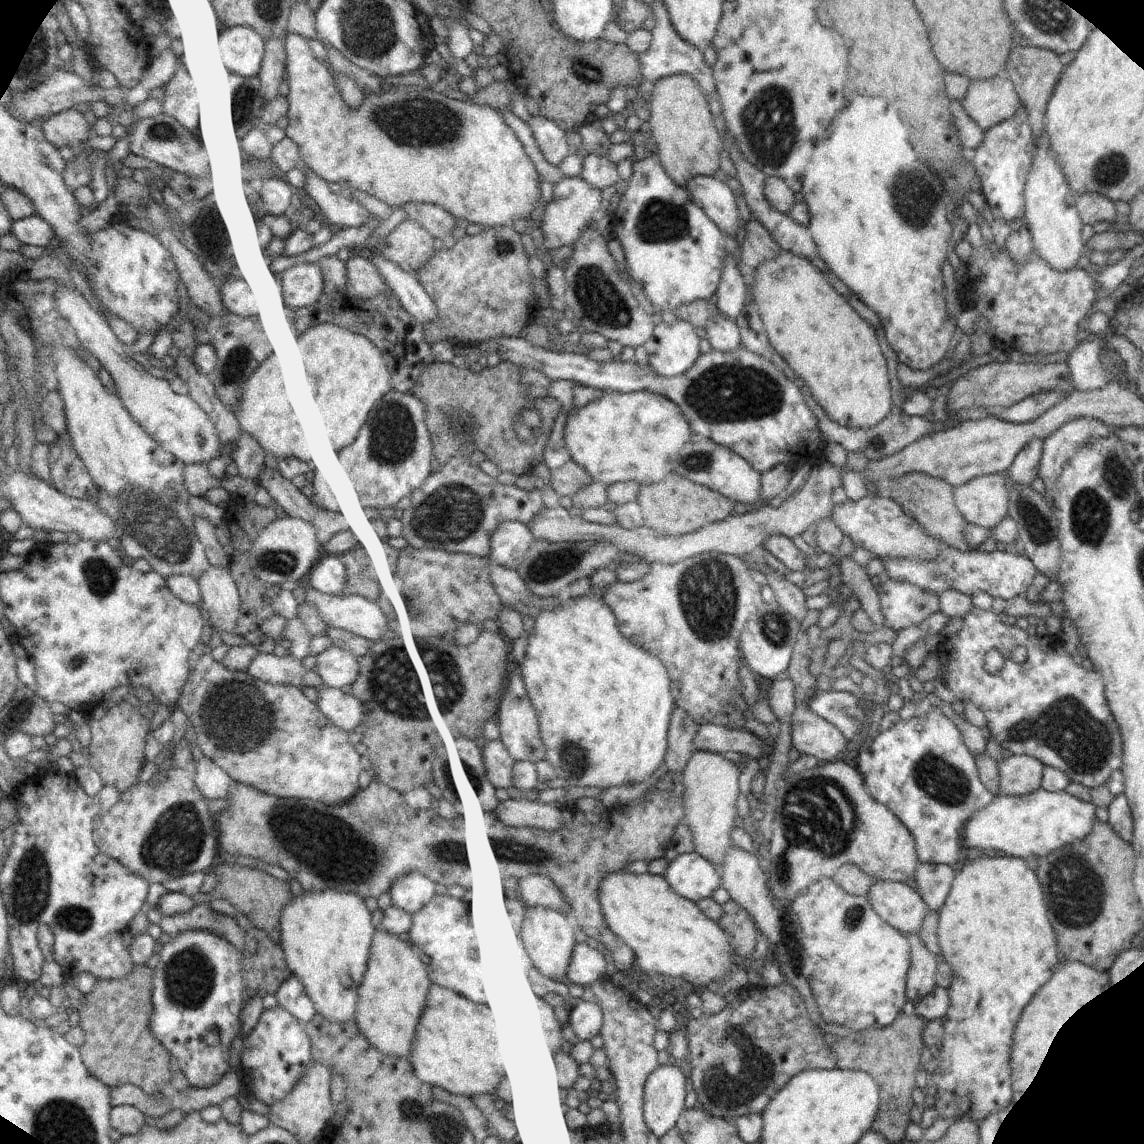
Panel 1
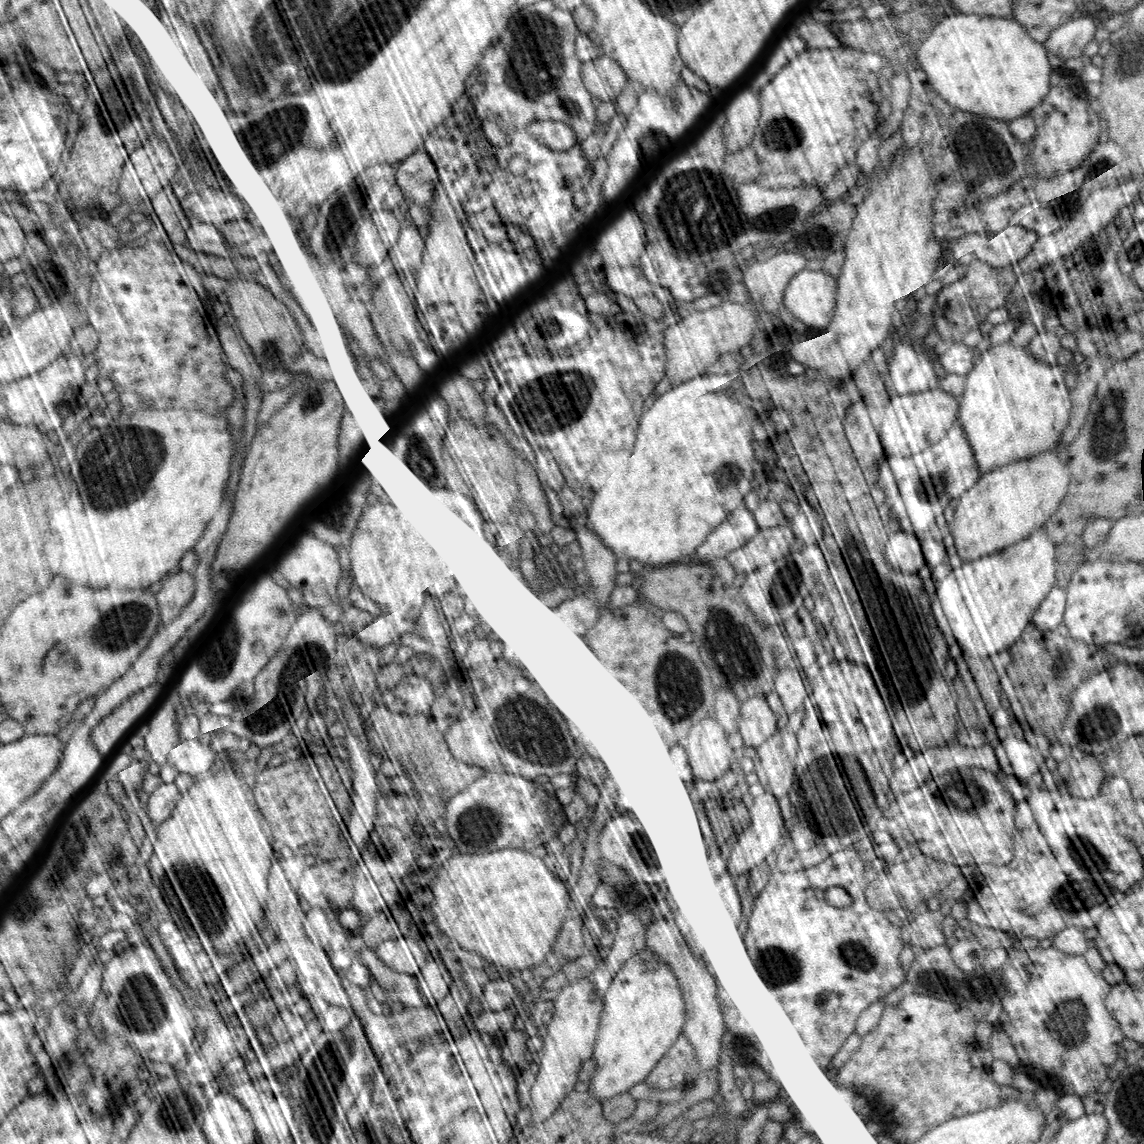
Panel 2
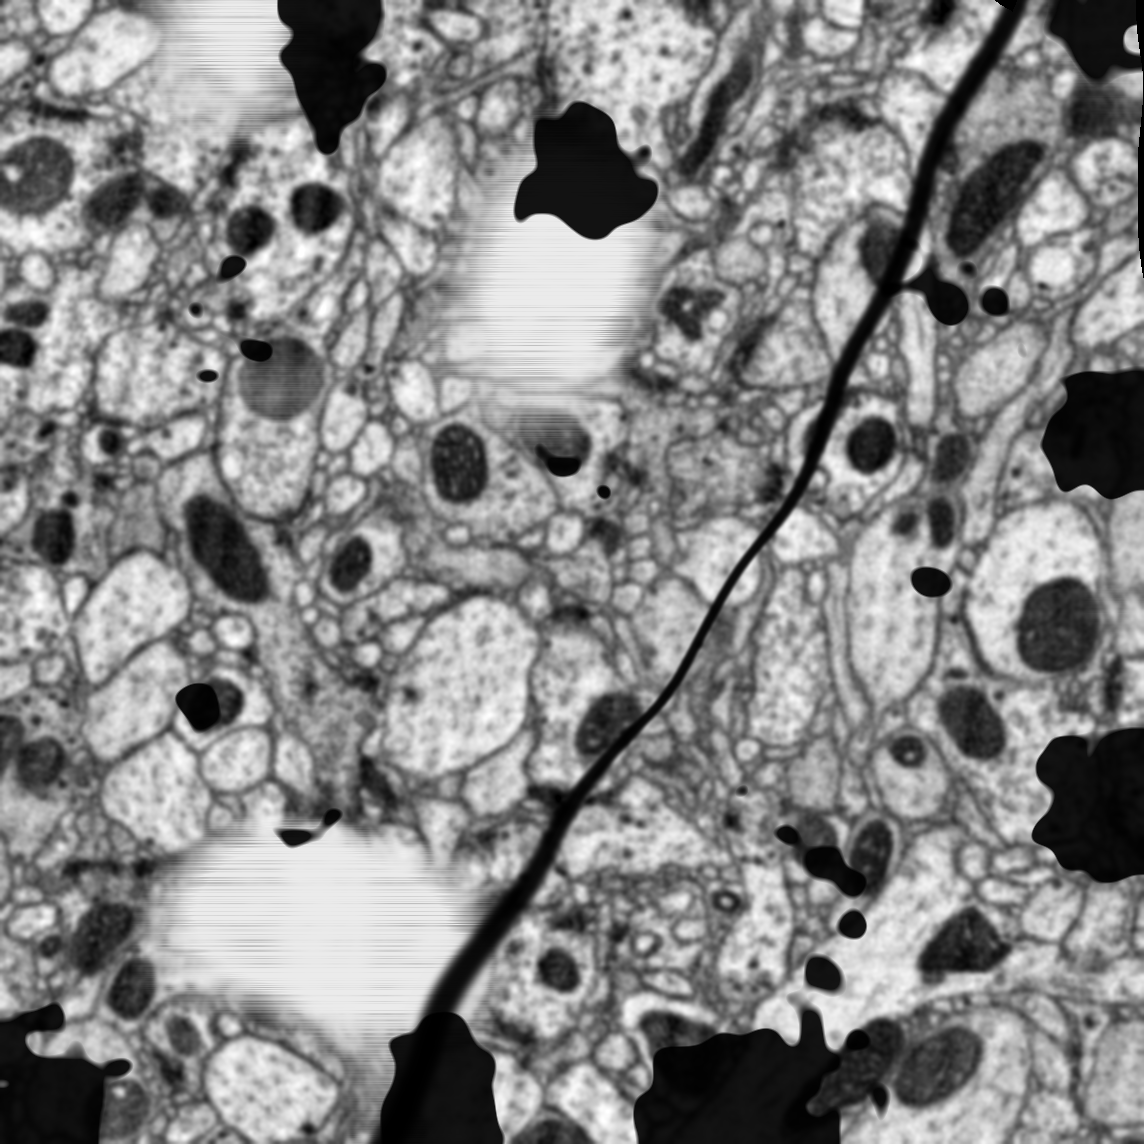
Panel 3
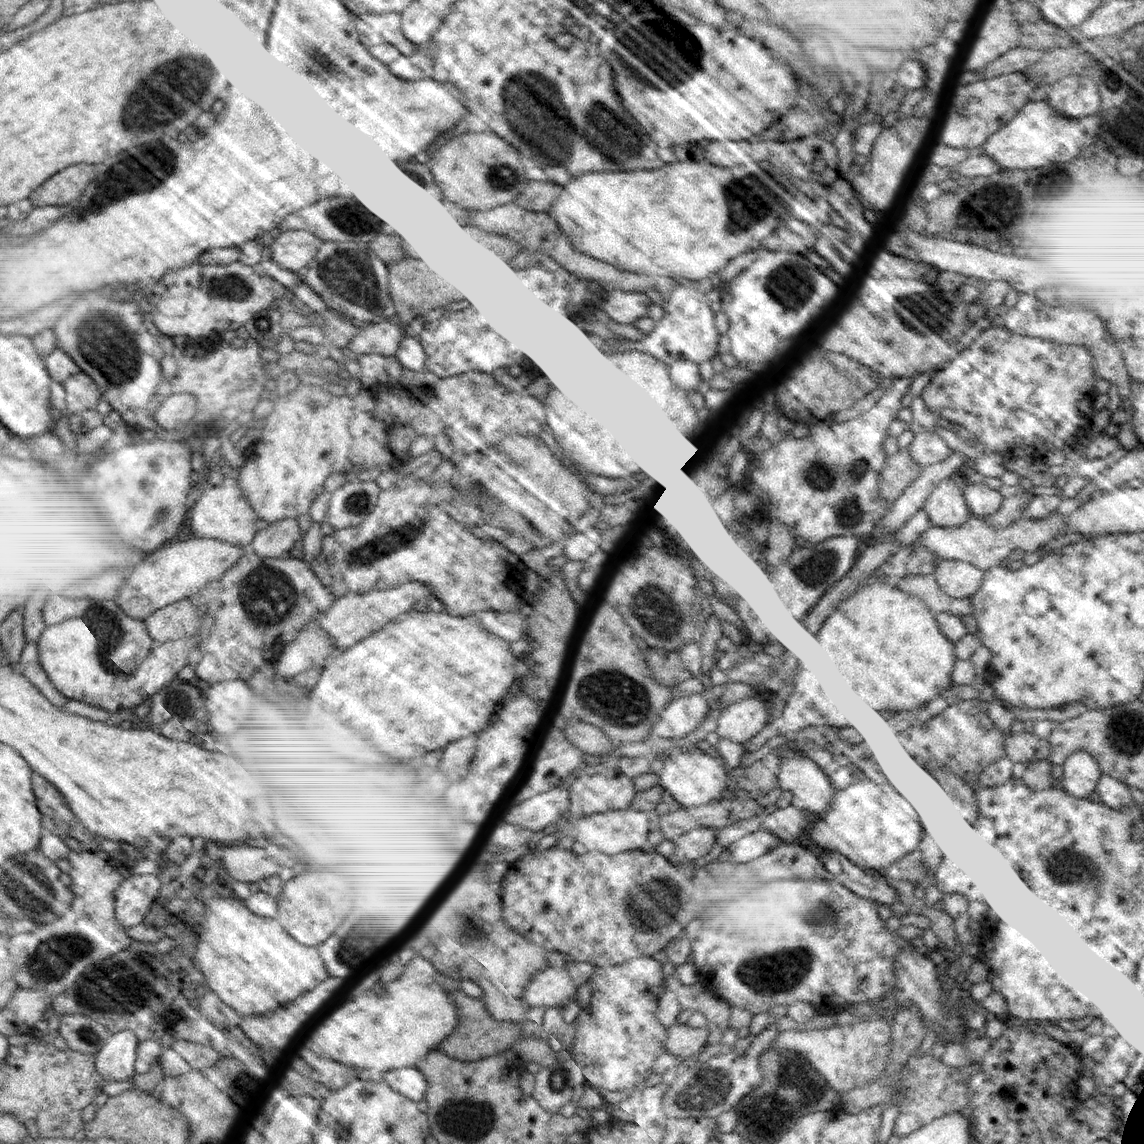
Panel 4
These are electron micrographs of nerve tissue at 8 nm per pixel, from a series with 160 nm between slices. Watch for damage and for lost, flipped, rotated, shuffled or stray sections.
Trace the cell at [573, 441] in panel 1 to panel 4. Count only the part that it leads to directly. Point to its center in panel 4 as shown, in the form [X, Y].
[591, 425]

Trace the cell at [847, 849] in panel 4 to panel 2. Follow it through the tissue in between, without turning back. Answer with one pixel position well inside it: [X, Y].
[643, 1010]

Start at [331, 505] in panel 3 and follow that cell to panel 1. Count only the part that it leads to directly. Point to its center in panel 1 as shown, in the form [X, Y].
[343, 708]

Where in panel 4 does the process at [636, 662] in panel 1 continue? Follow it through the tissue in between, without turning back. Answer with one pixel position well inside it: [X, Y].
[429, 677]

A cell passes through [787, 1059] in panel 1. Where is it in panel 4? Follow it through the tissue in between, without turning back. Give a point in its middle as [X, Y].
[58, 819]

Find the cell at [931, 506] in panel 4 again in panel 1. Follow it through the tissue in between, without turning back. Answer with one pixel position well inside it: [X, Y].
[303, 285]

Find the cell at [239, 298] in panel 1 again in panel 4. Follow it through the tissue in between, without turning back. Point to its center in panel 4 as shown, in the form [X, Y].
[957, 579]

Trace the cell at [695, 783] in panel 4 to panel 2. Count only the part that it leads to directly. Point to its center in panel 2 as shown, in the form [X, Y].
[710, 753]

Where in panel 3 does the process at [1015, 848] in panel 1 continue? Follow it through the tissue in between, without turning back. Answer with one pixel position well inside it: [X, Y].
[614, 1124]

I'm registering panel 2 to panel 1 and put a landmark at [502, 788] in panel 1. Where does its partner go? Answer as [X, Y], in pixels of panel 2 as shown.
[784, 533]

